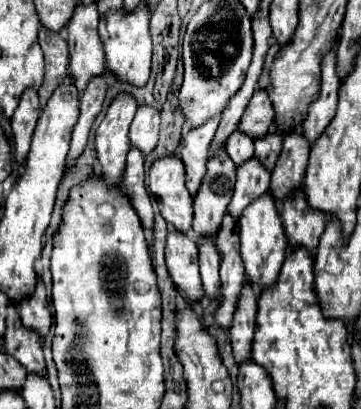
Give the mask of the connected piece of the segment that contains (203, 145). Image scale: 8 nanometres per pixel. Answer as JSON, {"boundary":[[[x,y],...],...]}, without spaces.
{"boundary":[[[219,117],[213,121],[207,121],[199,129],[185,131],[185,149],[181,153],[181,161],[187,171],[187,189],[191,197],[197,195],[197,189],[201,187],[201,181],[207,173],[207,157],[209,157],[209,143],[217,131]]]}

